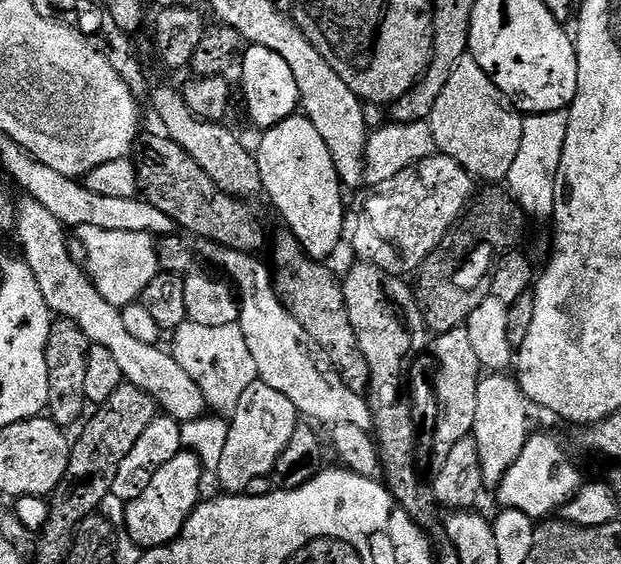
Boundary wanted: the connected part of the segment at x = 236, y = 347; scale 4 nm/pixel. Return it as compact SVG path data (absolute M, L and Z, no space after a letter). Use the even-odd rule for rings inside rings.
M192 322L181 323L172 332L174 360L196 381L200 393L204 393L206 406L219 416L229 416L240 405L240 397L248 390L248 385L259 382L256 360L244 341L244 333L237 323L232 325L196 325Z

